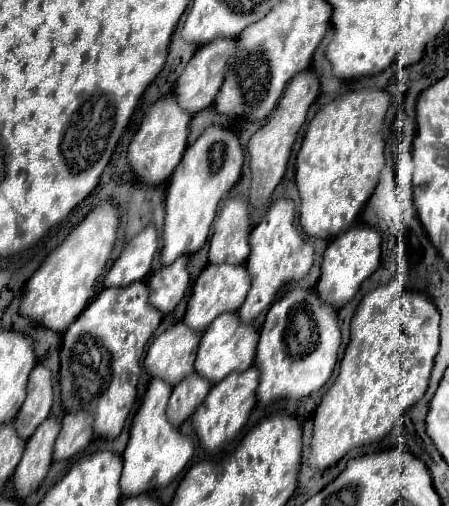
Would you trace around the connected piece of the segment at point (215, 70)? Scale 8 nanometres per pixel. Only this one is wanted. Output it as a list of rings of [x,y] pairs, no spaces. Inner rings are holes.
[[[216,38],[210,44],[204,44],[198,48],[198,52],[192,56],[192,60],[188,62],[188,66],[184,68],[184,72],[180,74],[180,78],[176,80],[176,98],[180,102],[180,106],[184,110],[188,110],[190,114],[196,114],[208,106],[214,104],[216,94],[220,92],[222,84],[224,84],[224,68],[226,62],[236,56],[238,52],[238,42],[236,38]]]

